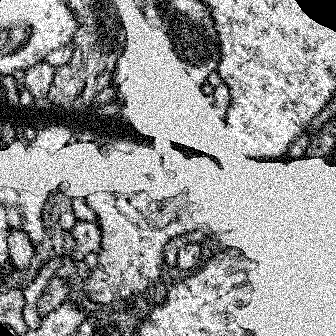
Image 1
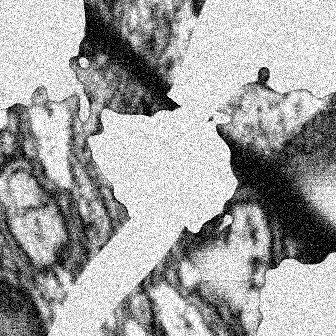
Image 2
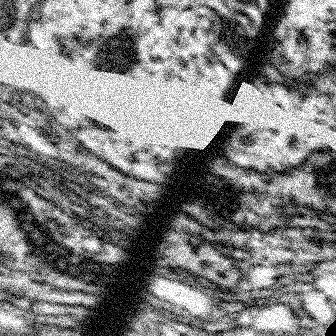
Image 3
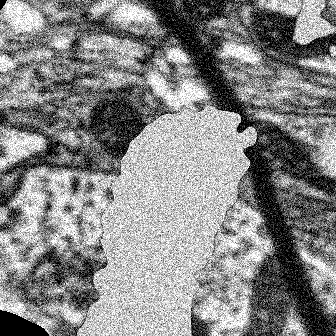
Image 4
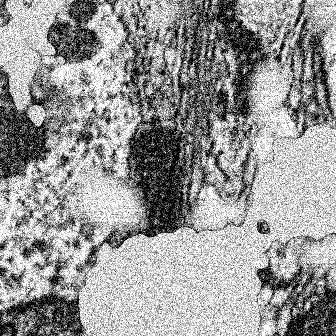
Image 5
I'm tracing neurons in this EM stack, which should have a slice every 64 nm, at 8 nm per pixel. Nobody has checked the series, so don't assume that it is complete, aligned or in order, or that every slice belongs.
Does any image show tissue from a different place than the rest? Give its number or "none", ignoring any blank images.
1

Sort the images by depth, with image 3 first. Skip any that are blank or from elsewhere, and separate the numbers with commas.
3, 4, 5, 2

